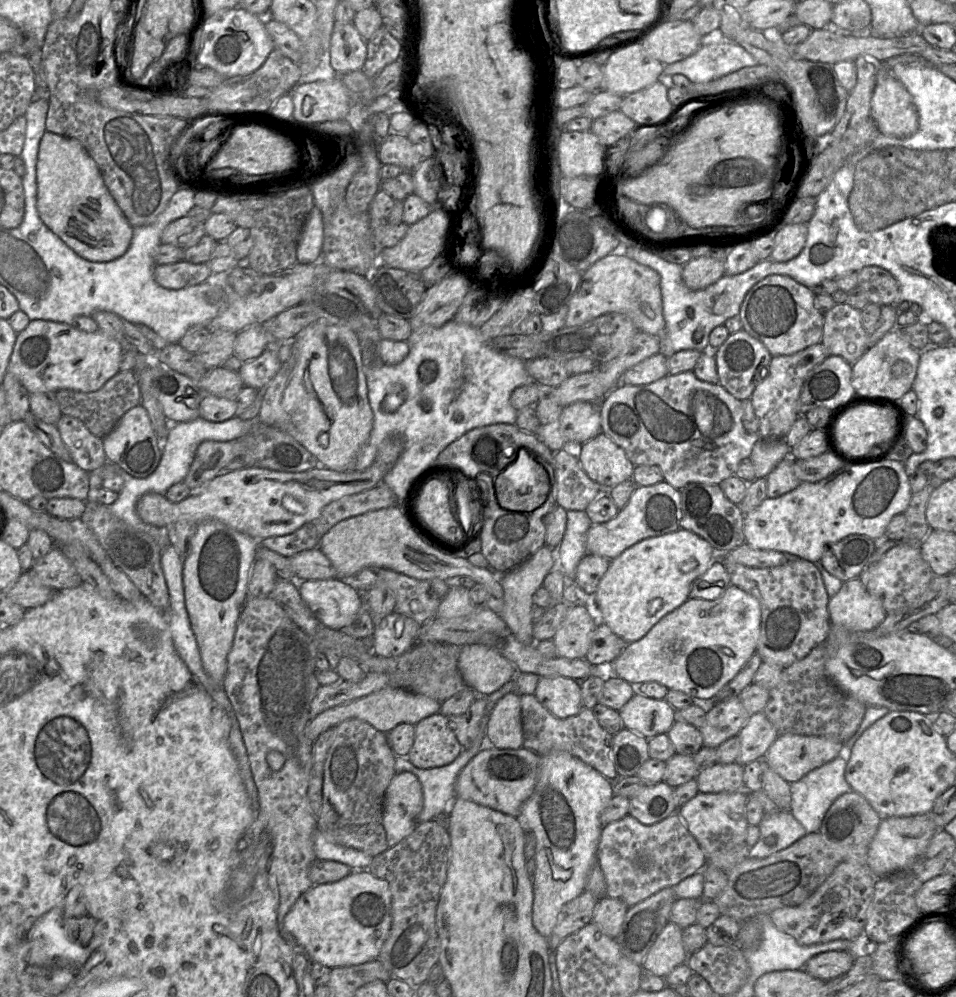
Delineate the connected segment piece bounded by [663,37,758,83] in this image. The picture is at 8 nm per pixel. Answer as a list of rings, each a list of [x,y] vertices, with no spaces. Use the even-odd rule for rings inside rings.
[[[713,37],[705,40],[693,55],[664,65],[663,73],[682,74],[693,83],[702,83],[755,65],[758,65],[757,60],[742,46],[722,37]]]

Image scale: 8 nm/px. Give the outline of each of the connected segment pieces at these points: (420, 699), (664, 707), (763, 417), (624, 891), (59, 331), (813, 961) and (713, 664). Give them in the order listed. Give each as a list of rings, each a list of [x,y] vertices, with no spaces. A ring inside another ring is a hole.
[[[384,688],[361,699],[325,710],[308,723],[305,734],[309,739],[315,741],[326,730],[335,728],[349,719],[362,720],[378,731],[388,734],[401,723],[416,725],[422,719],[440,713],[441,703],[428,696],[404,689]]]
[[[637,691],[619,711],[625,728],[647,739],[667,734],[677,720],[677,711],[663,699],[654,699]]]
[[[820,342],[792,355],[773,356],[767,374],[754,389],[750,400],[759,421],[758,433],[763,440],[784,440],[798,418],[798,400],[807,375],[829,353]]]
[[[677,811],[652,825],[645,825],[628,814],[604,826],[597,862],[605,878],[606,896],[619,899],[631,907],[702,871],[707,864],[707,857]]]
[[[32,320],[24,330],[17,334],[8,371],[16,376],[29,394],[55,394],[62,389],[89,393],[102,388],[109,379],[120,372],[122,353],[124,351],[121,344],[101,331],[87,333],[66,323]]]
[[[828,951],[810,958],[802,969],[817,979],[829,981],[848,972],[853,963],[854,954],[849,951]]]
[[[729,586],[724,594],[716,600],[704,600],[704,599],[691,599],[689,598],[681,606],[676,608],[671,613],[664,616],[656,625],[654,625],[650,631],[640,640],[628,643],[621,654],[609,665],[607,668],[596,668],[599,669],[602,675],[610,675],[610,671],[613,675],[626,680],[634,686],[639,686],[644,682],[658,682],[665,685],[669,690],[676,690],[691,696],[695,702],[703,703],[707,708],[714,702],[714,698],[718,692],[730,682],[746,664],[746,662],[756,653],[758,640],[760,637],[760,628],[762,621],[762,613],[759,601],[752,595],[748,594],[744,590],[737,586]]]

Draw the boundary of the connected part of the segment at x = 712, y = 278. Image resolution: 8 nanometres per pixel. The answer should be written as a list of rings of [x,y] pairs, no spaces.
[[[693,257],[683,265],[682,281],[690,290],[702,290],[725,275],[725,261],[711,257]]]

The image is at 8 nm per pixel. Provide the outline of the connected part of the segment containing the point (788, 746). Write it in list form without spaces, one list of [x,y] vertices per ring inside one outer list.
[[[779,735],[764,761],[785,781],[793,783],[810,771],[844,754],[844,743],[823,736]]]

